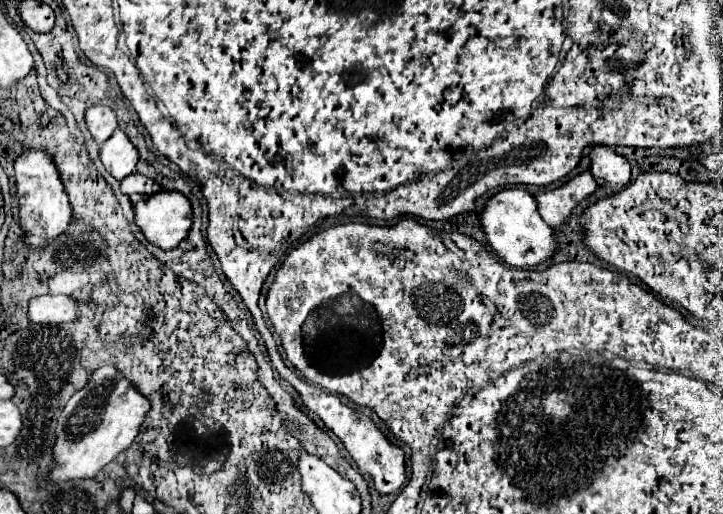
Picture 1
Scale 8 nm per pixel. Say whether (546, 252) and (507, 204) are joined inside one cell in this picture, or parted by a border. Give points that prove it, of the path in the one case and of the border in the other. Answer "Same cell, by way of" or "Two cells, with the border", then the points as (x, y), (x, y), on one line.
Same cell, by way of (547, 251), (541, 244)

